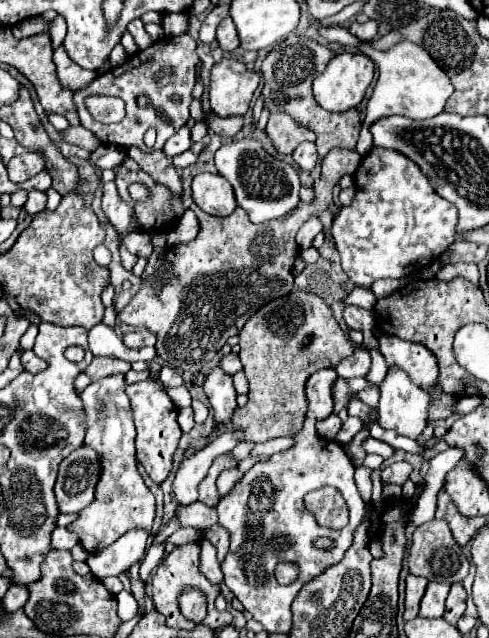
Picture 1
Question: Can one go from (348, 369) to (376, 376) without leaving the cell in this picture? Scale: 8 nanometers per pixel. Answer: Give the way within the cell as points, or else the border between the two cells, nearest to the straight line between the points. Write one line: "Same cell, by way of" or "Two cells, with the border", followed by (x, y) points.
Two cells, with the border (366, 378), (366, 375), (368, 375), (371, 369), (371, 355), (368, 351), (368, 348)

